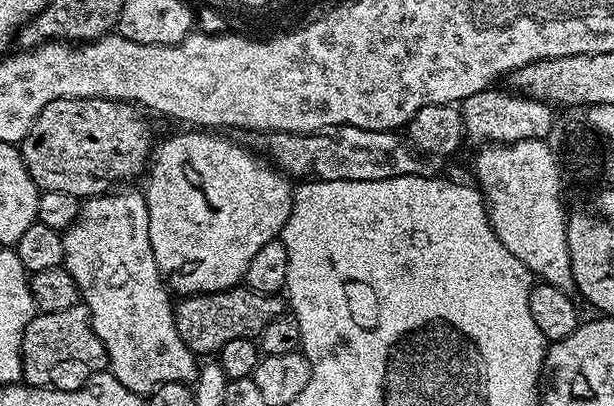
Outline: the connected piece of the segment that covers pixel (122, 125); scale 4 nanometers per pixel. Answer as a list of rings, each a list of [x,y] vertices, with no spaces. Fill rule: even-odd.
[[[57,99],[44,105],[32,129],[22,139],[22,160],[42,191],[72,193],[79,201],[91,195],[105,195],[115,184],[125,184],[122,183],[125,179],[134,179],[147,170],[156,139],[154,143],[145,117],[133,103],[112,99]]]

